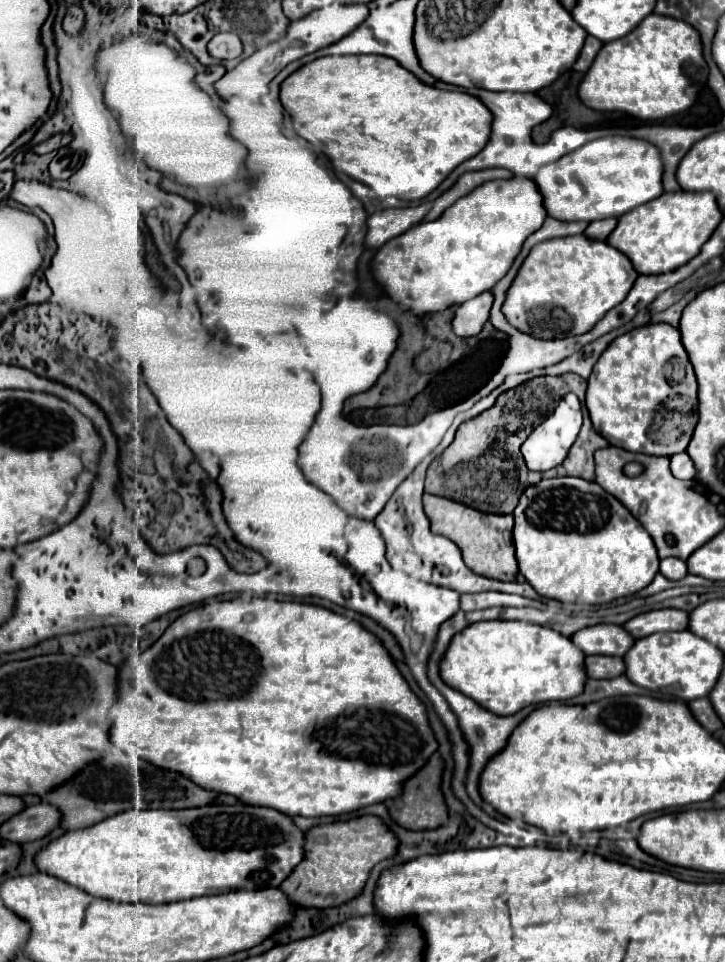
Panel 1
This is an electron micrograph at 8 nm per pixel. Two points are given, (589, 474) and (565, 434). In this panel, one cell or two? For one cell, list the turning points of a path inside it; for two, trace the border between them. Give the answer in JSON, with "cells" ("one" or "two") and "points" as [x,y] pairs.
{"cells":"two","points":[[553,469],[561,465],[561,462],[567,457],[571,446],[575,443],[580,432],[582,413]]}

